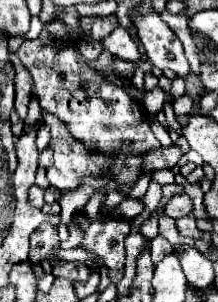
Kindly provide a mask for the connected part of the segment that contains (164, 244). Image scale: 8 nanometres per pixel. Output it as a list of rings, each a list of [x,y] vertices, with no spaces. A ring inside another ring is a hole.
[[[154,237],[152,239],[152,261],[154,263],[158,263],[158,261],[162,261],[162,257],[166,257],[170,251],[172,251],[174,247],[164,239],[164,237]]]

